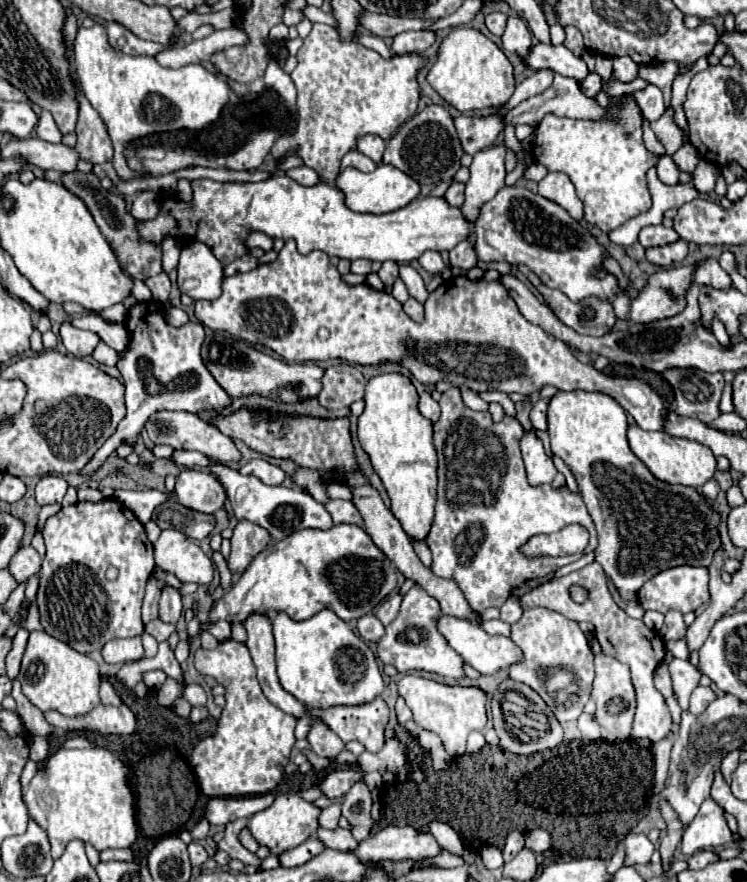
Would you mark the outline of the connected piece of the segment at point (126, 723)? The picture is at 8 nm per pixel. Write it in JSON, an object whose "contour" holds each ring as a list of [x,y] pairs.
{"contour":[[[97,705],[93,711],[77,719],[71,719],[53,711],[53,713],[45,713],[45,719],[59,731],[89,729],[89,731],[99,731],[99,733],[127,735],[127,733],[133,733],[135,729],[135,715],[127,705],[119,705],[119,707]]]}

